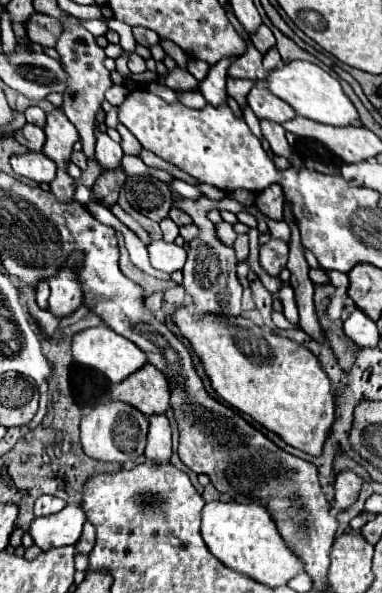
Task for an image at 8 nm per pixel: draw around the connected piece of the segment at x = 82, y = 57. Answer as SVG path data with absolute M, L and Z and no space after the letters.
M70 17L64 25L66 25L66 29L64 29L60 41L56 43L56 51L60 53L60 63L64 65L64 71L68 73L68 89L64 91L62 111L76 125L76 129L80 133L80 143L82 143L84 155L90 161L96 161L96 157L94 157L96 111L100 109L100 105L104 101L106 89L112 87L112 79L110 79L110 71L104 67L106 55L104 55L104 49L100 49L96 45L96 37L92 33L88 33L84 27L80 27L76 17Z

